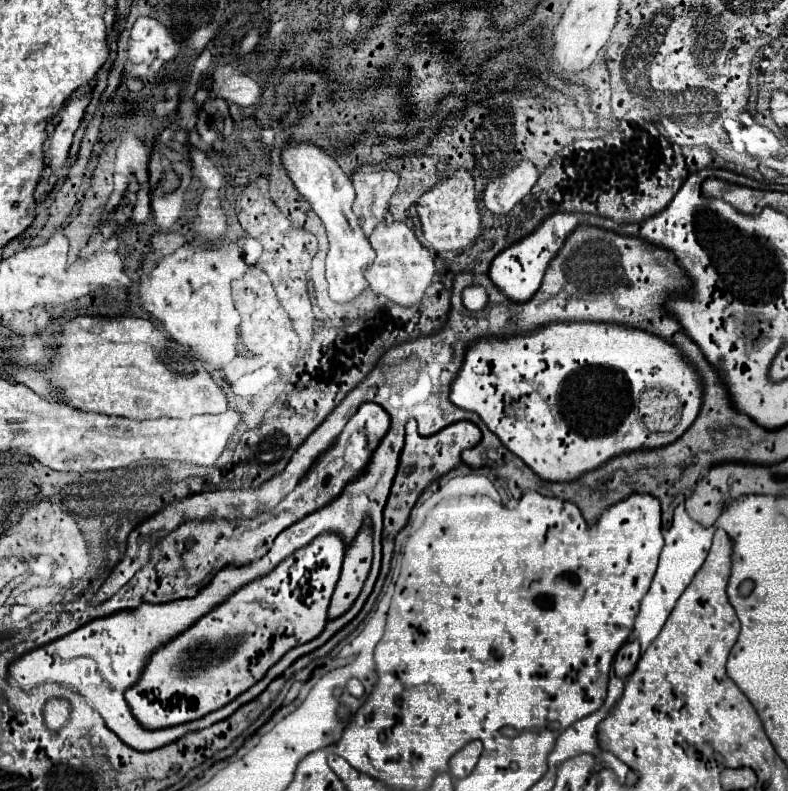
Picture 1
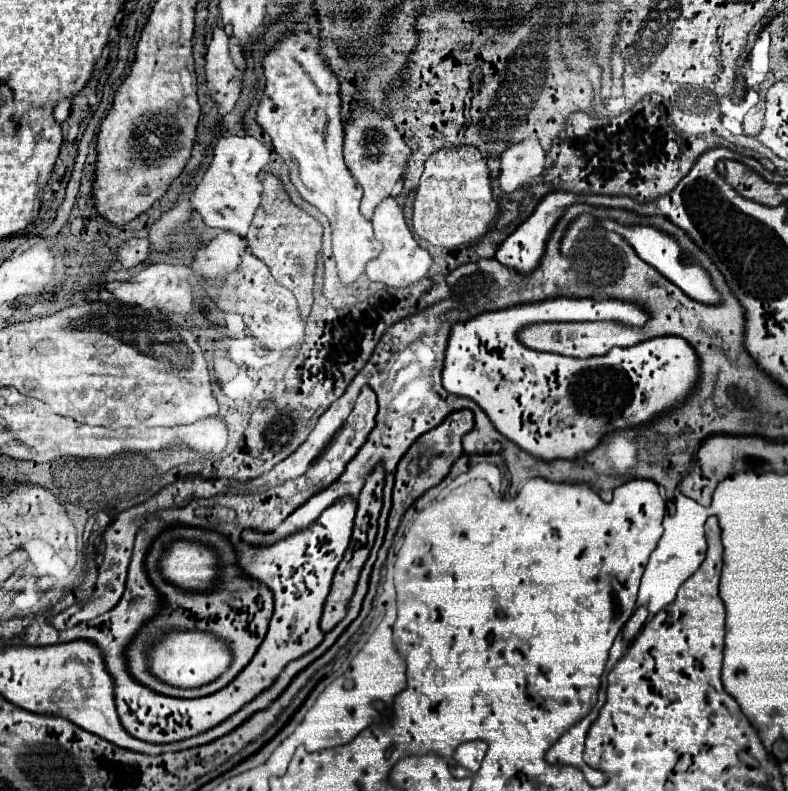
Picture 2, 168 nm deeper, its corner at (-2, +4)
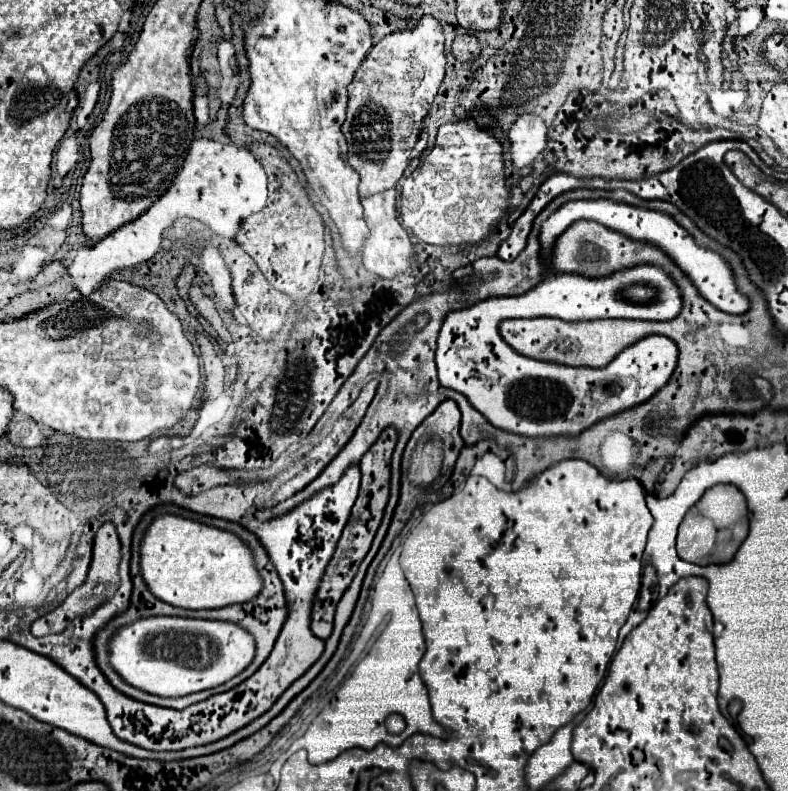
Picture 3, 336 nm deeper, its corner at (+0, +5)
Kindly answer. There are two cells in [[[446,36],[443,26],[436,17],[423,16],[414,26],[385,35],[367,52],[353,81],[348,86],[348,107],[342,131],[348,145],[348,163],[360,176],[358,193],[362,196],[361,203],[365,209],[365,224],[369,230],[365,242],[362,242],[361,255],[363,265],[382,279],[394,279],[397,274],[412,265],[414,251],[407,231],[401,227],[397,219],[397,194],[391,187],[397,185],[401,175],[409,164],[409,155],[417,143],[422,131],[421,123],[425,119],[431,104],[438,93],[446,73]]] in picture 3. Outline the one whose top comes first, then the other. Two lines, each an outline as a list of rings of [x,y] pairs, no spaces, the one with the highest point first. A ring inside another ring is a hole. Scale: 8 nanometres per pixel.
[[[423,16],[414,26],[385,35],[367,52],[353,81],[348,86],[348,107],[342,131],[348,145],[348,163],[360,176],[358,193],[369,196],[392,189],[409,164],[409,155],[417,143],[422,131],[421,123],[425,119],[431,104],[438,93],[446,73],[446,36],[443,26],[436,17]]]
[[[386,189],[383,192],[369,196],[362,196],[361,203],[365,209],[365,224],[369,230],[366,234],[365,242],[362,242],[361,255],[363,255],[363,265],[367,271],[371,271],[382,279],[394,279],[397,274],[405,271],[412,265],[414,251],[412,242],[409,241],[407,231],[401,227],[397,219],[397,194],[396,190]]]

